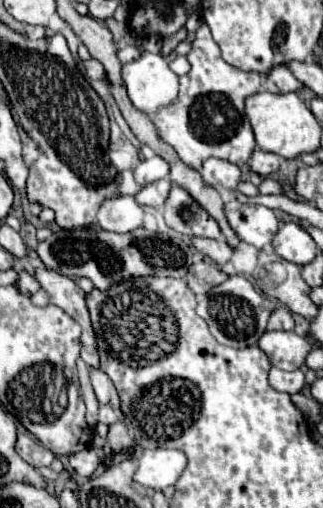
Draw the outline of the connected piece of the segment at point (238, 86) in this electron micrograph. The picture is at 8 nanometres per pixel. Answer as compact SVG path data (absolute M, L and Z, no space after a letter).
M203 23L197 29L197 37L191 43L191 51L187 55L191 71L179 77L179 95L173 103L161 107L153 115L153 123L177 155L191 167L201 169L201 161L205 157L221 157L237 167L243 167L249 161L249 155L255 149L255 137L245 115L245 97L257 93L259 89L259 73L257 71L241 71L229 65L221 53L217 43L213 41L209 27Z

